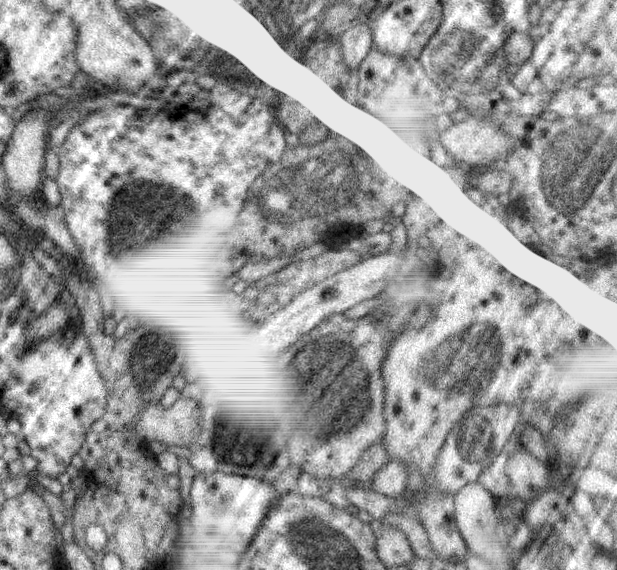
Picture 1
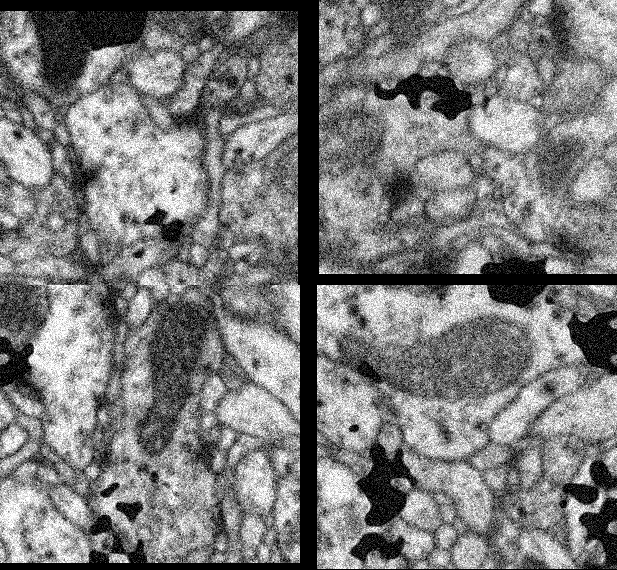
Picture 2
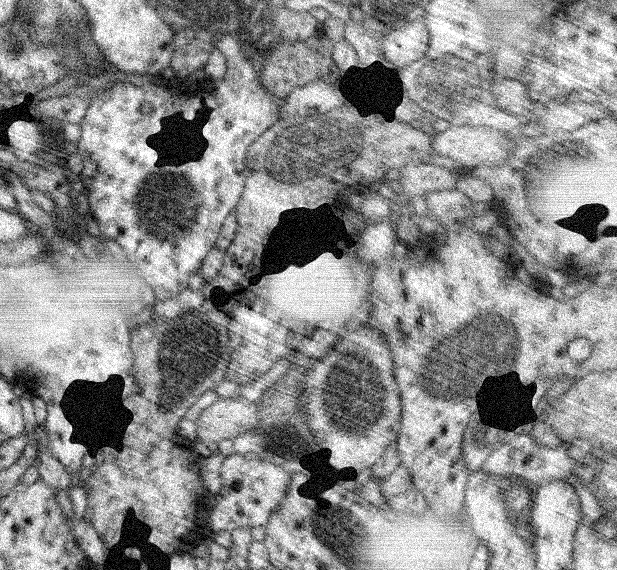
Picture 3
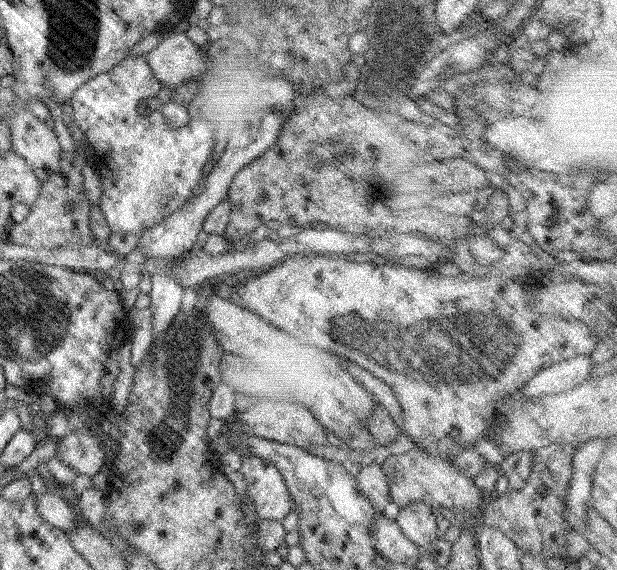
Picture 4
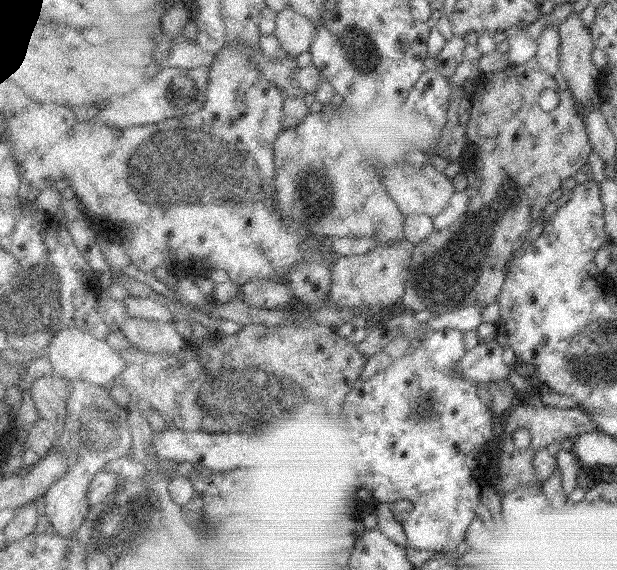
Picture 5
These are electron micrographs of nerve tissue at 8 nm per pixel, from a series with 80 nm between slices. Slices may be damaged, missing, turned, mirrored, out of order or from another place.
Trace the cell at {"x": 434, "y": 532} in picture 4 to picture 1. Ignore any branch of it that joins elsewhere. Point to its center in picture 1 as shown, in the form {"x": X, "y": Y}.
{"x": 394, "y": 550}

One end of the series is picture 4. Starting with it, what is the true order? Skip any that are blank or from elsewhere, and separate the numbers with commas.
4, 2, 5, 3, 1

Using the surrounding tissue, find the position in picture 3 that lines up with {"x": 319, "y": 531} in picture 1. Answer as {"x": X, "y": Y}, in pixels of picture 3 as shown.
{"x": 342, "y": 522}

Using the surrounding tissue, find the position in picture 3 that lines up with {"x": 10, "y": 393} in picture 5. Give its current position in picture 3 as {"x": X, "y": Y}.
{"x": 557, "y": 90}

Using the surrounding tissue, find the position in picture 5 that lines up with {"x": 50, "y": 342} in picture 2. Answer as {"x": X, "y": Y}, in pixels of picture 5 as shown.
{"x": 567, "y": 306}

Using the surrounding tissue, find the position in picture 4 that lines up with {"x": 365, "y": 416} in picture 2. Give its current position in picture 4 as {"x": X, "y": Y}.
{"x": 359, "y": 407}

